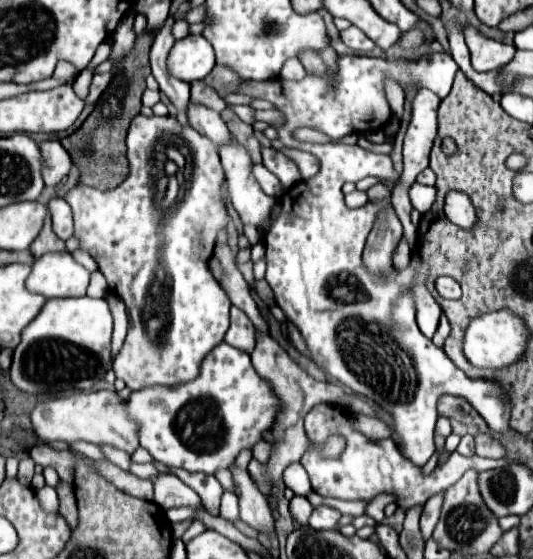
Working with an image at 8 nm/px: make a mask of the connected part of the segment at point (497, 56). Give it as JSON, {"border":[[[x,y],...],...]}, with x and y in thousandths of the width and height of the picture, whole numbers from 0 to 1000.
{"border":[[[876,48],[869,59],[876,84],[884,91],[884,113],[891,127],[925,127],[962,109],[970,91],[962,81],[947,81],[940,73],[917,70],[887,48]]]}

